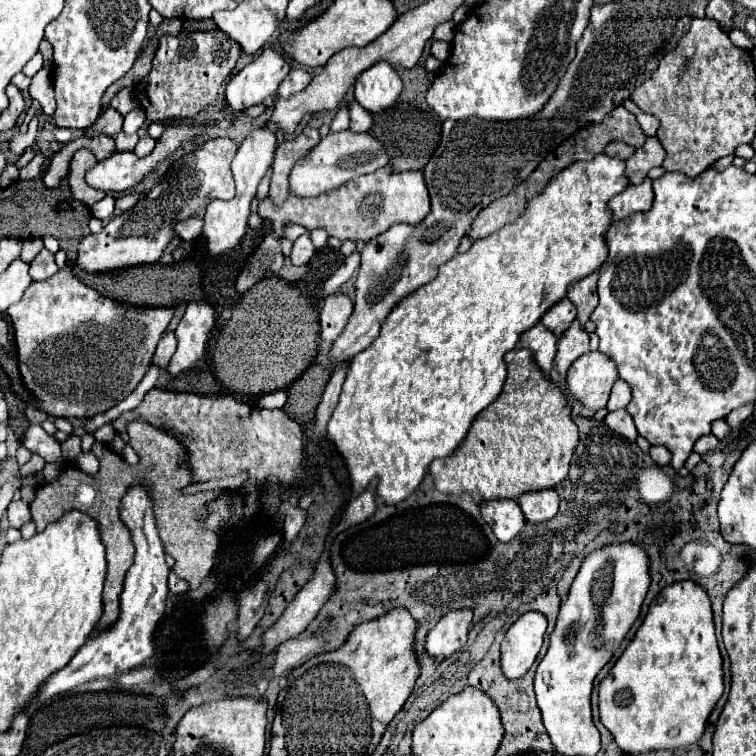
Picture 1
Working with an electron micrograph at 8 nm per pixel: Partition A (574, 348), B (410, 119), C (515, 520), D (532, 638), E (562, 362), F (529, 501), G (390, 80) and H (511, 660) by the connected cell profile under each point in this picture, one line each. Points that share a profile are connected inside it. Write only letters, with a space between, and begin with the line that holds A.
A E
B
C
D H
F
G

